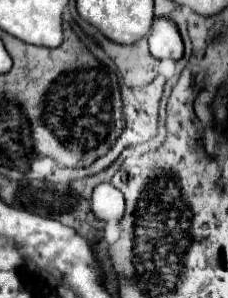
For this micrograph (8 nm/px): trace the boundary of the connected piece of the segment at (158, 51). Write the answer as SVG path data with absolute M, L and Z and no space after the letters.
M156 19L154 21L156 29L150 35L150 53L156 59L174 59L178 61L184 55L184 45L178 35L178 29L174 23L166 23L166 19Z

